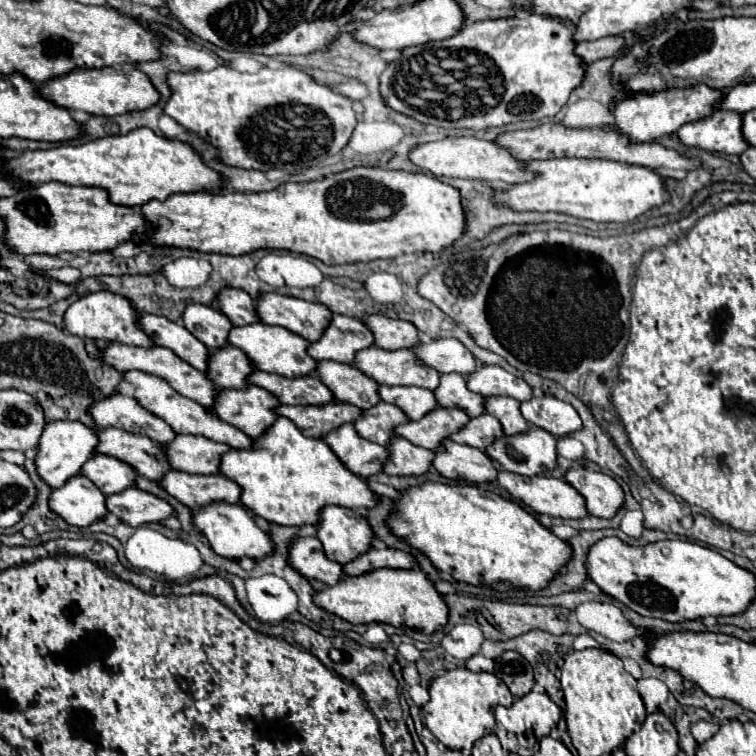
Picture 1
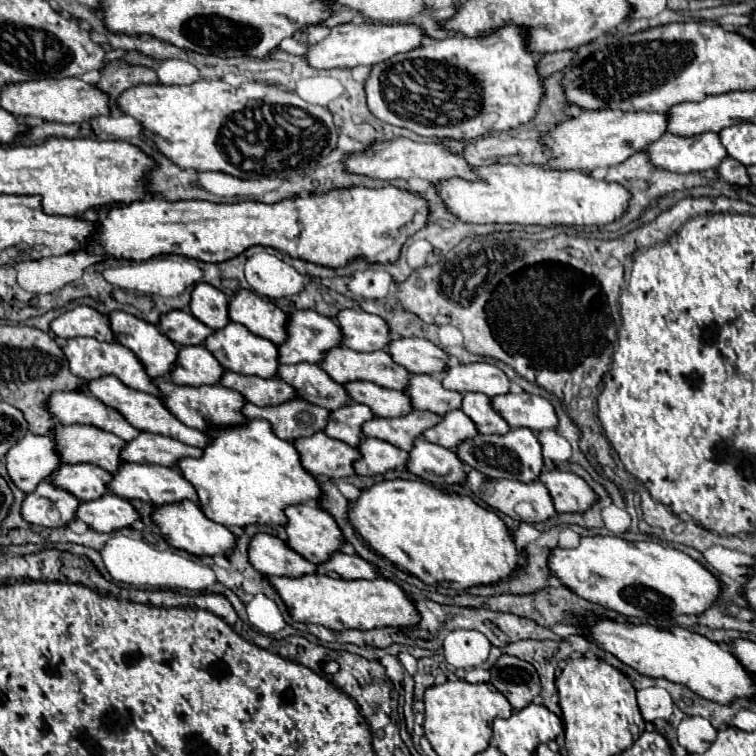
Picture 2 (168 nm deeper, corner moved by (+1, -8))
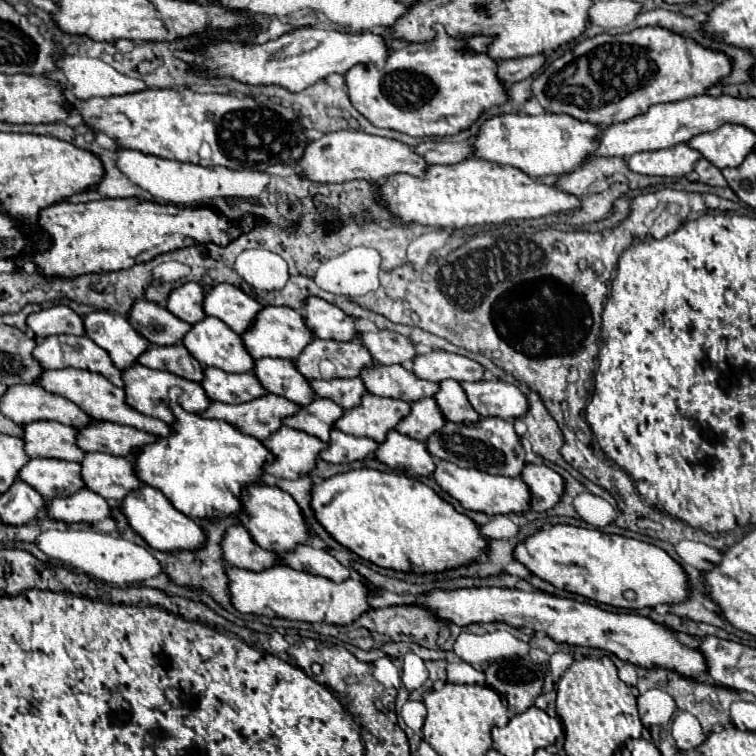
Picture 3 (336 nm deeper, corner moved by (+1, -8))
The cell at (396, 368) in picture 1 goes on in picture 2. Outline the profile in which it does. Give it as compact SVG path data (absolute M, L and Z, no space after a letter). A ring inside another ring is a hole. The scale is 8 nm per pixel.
M338 346L326 354L322 368L338 384L368 380L390 390L408 390L410 384L410 372L396 364L384 350L362 354L346 346Z

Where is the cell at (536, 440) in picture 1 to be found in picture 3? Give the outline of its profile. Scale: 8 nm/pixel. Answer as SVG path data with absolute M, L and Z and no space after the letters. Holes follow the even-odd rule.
M482 418L474 424L456 424L446 422L438 432L430 434L426 440L426 448L434 458L452 462L460 468L476 468L488 474L500 476L518 476L522 472L526 460L522 456L522 446L518 442L518 434L510 420L502 418Z

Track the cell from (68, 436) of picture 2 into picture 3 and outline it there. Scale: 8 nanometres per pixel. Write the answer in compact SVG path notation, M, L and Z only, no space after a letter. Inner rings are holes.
M60 422L22 424L22 442L30 458L58 458L78 462L84 452L74 444L74 428Z

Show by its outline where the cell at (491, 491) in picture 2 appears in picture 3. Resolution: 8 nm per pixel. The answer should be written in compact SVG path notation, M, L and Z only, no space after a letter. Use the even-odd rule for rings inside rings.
M434 460L434 480L436 484L448 492L454 500L462 504L466 510L476 510L484 512L488 516L494 514L508 514L508 512L522 512L528 510L526 504L526 484L518 478L508 478L508 476L492 476L486 472L478 472L474 468L458 468L456 464L450 464L446 460Z

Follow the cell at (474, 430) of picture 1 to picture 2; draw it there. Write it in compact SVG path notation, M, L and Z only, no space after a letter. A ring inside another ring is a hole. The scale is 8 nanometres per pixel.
M448 412L444 416L444 420L434 426L434 428L428 428L424 432L424 438L428 442L434 442L434 444L440 444L444 448L450 448L450 450L456 450L456 446L462 442L462 440L470 440L478 434L478 428L476 424L462 412Z

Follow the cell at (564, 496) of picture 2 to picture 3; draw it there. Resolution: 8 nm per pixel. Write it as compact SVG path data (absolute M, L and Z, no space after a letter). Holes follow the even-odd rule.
M526 464L522 468L520 480L530 490L530 508L536 512L546 512L558 502L558 492L562 492L562 478L548 466Z

